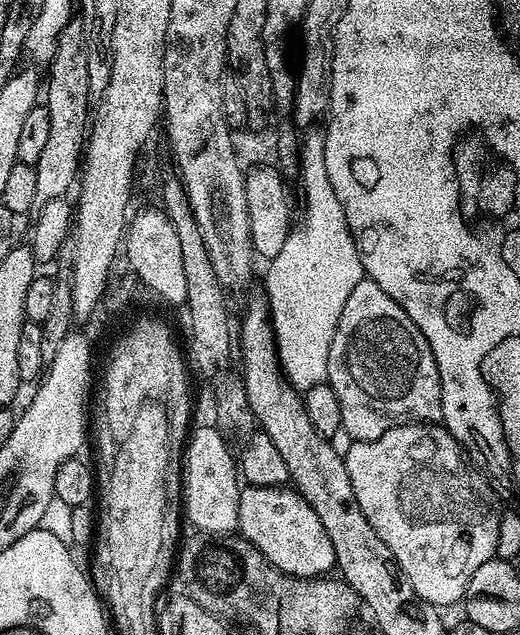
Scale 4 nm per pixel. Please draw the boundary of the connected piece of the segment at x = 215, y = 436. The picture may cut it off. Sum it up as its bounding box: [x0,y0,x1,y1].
[182,426,241,534]

